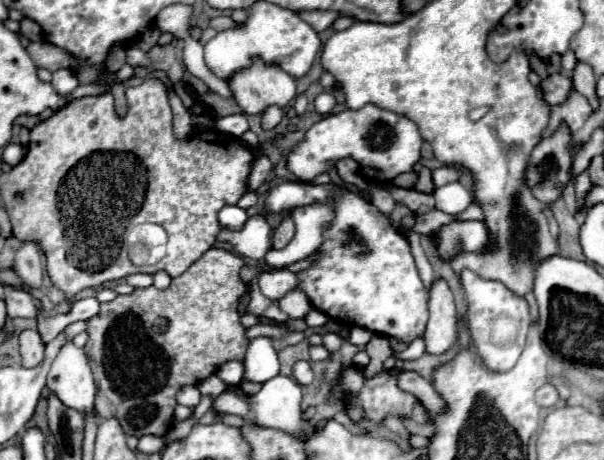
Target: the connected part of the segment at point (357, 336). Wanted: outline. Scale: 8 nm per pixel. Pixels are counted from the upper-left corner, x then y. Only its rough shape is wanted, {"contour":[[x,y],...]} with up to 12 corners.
{"contour":[[355,326],[349,342],[365,346],[371,340],[371,332]]}

